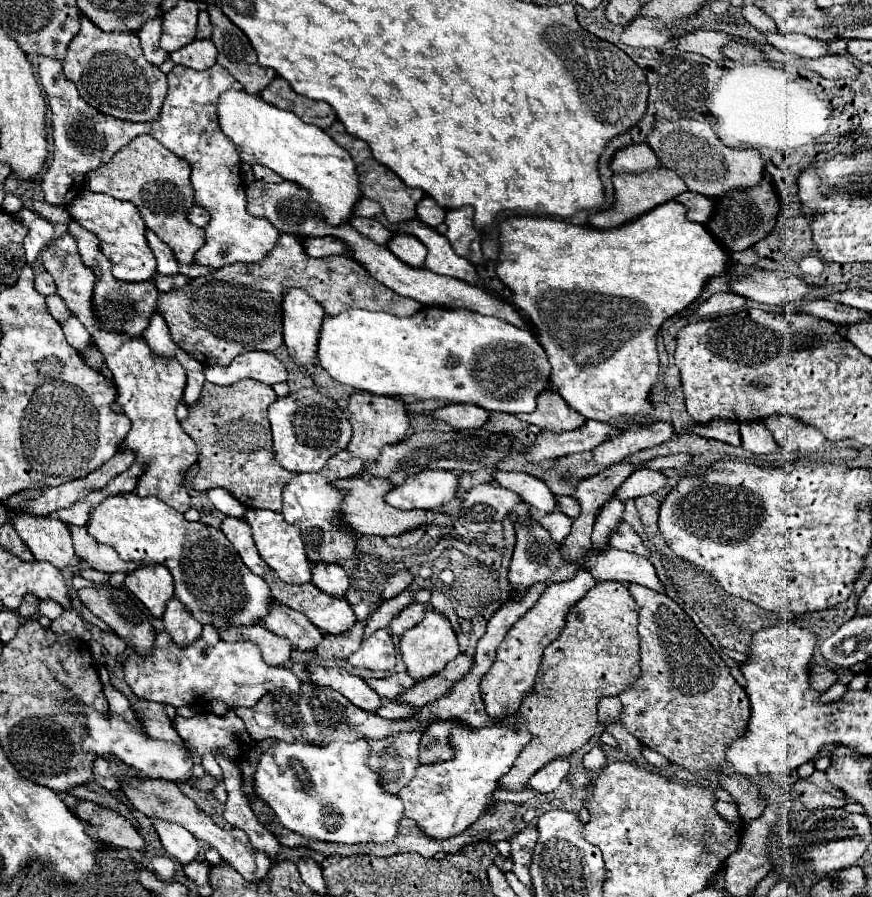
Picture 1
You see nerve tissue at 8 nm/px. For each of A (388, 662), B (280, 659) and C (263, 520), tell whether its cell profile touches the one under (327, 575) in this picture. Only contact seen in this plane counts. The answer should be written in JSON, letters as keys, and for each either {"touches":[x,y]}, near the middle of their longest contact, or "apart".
{"A":"apart","B":"apart","C":{"touches":[311,574]}}

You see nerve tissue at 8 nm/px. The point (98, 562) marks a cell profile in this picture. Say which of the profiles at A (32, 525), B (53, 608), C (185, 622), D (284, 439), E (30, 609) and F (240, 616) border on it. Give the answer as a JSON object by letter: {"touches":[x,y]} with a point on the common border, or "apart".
{"A":{"touches":[72,543]},"B":"apart","C":"apart","D":"apart","E":"apart","F":{"touches":[110,546]}}

